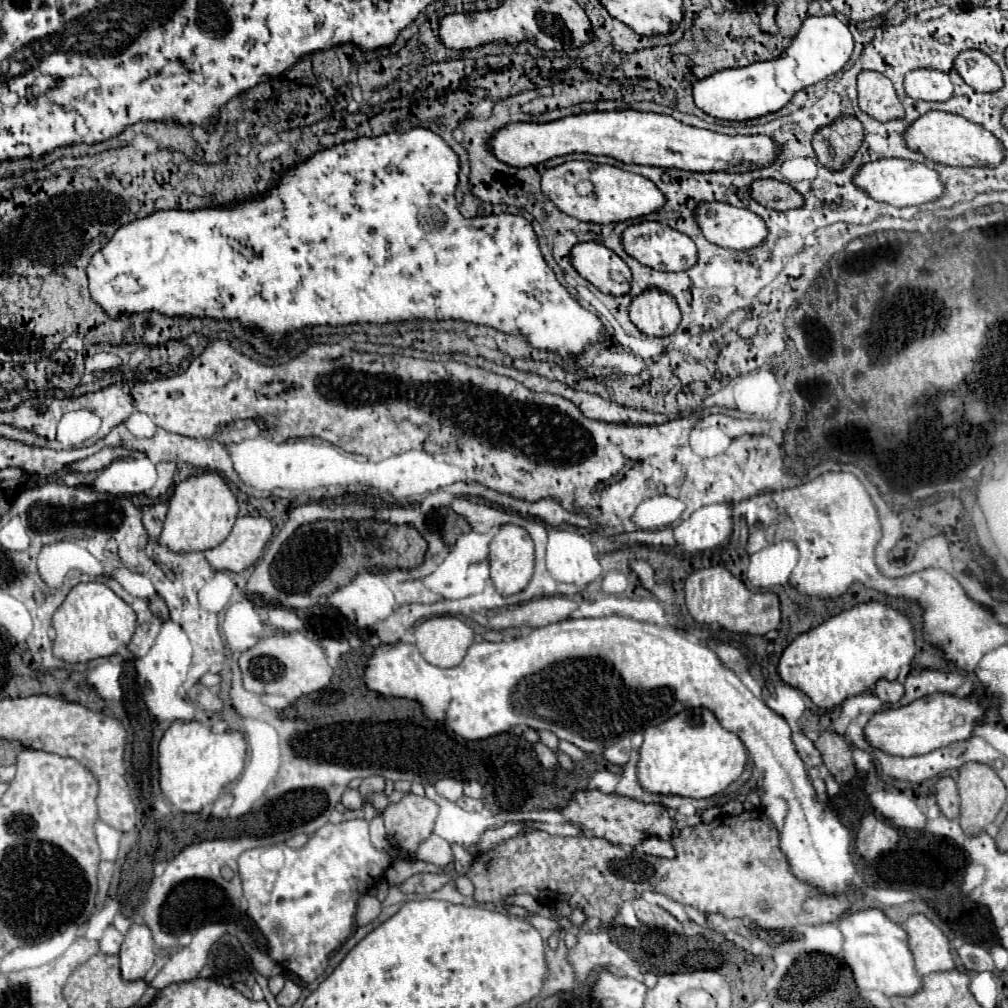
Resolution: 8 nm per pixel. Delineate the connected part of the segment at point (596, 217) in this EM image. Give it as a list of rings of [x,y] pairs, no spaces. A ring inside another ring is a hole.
[[[571,160],[561,166],[545,170],[541,178],[541,190],[545,196],[565,214],[583,220],[583,222],[595,222],[595,224],[609,224],[609,222],[619,222],[619,220],[629,220],[629,218],[639,218],[645,214],[651,214],[665,204],[665,196],[659,192],[659,188],[633,172],[627,172],[617,166],[609,164],[593,164],[585,160]],[[581,180],[589,180],[593,184],[593,192],[587,196],[577,194],[575,186]]]

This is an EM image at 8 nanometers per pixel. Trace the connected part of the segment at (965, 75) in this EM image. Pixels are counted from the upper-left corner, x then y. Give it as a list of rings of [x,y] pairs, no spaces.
[[[965,50],[955,58],[957,74],[977,92],[995,92],[1003,86],[999,66],[981,50]]]

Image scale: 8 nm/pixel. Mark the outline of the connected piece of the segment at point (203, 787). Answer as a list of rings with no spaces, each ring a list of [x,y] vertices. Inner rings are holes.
[[[173,722],[159,744],[161,790],[183,812],[201,812],[211,806],[219,792],[235,782],[245,764],[247,744],[241,732],[213,732],[201,722]]]

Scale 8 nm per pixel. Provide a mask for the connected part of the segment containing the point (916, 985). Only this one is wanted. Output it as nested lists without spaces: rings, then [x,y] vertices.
[[[859,910],[839,920],[839,930],[845,936],[843,958],[851,966],[855,984],[861,990],[877,990],[885,996],[913,996],[921,990],[923,978],[917,974],[907,932],[891,922],[881,910]]]

